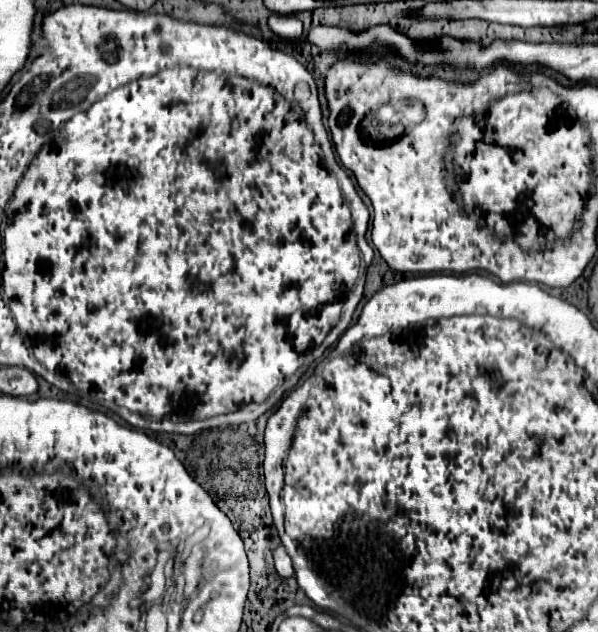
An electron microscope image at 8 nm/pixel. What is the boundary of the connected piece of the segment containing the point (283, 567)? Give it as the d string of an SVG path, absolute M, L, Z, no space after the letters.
M277 547L275 553L273 553L273 557L275 557L275 569L277 569L277 573L279 573L283 579L289 579L289 577L295 575L293 563L291 563L291 559L289 559L289 555L285 553L283 547Z

